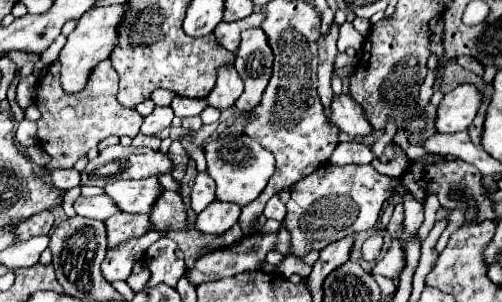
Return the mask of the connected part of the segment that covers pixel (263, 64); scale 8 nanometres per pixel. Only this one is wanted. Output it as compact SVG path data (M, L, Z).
M249 29L241 33L241 45L237 49L235 69L245 83L243 95L235 101L239 111L253 111L255 105L261 103L263 91L273 73L273 51L269 47L269 39L263 29Z

